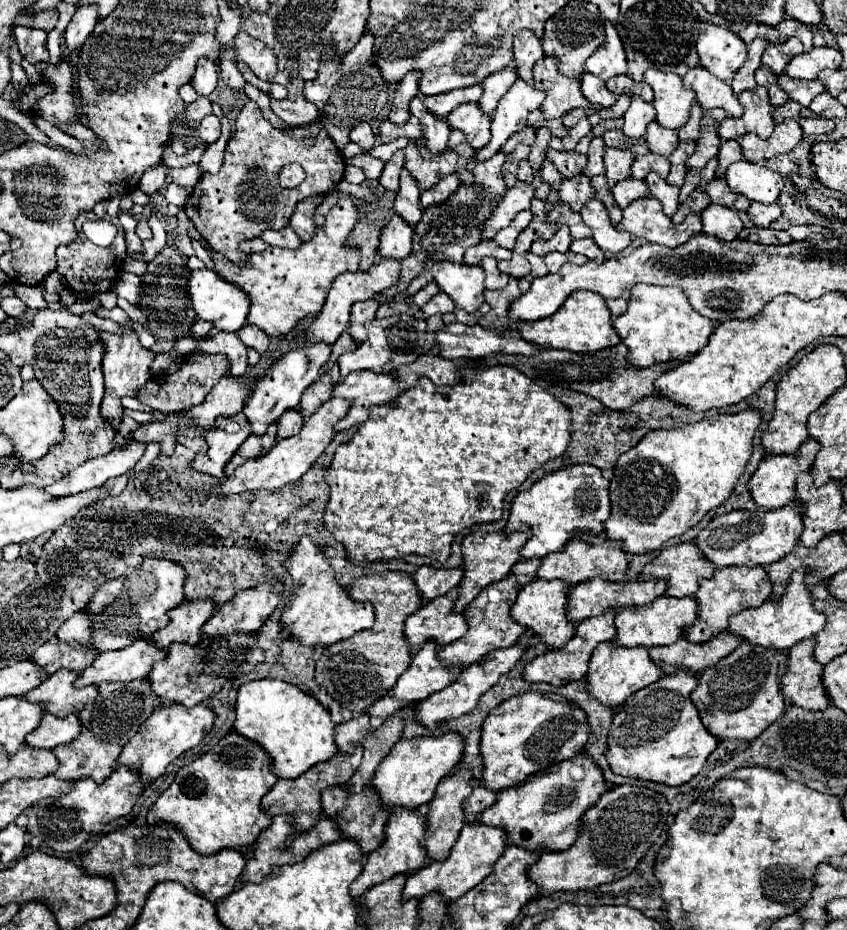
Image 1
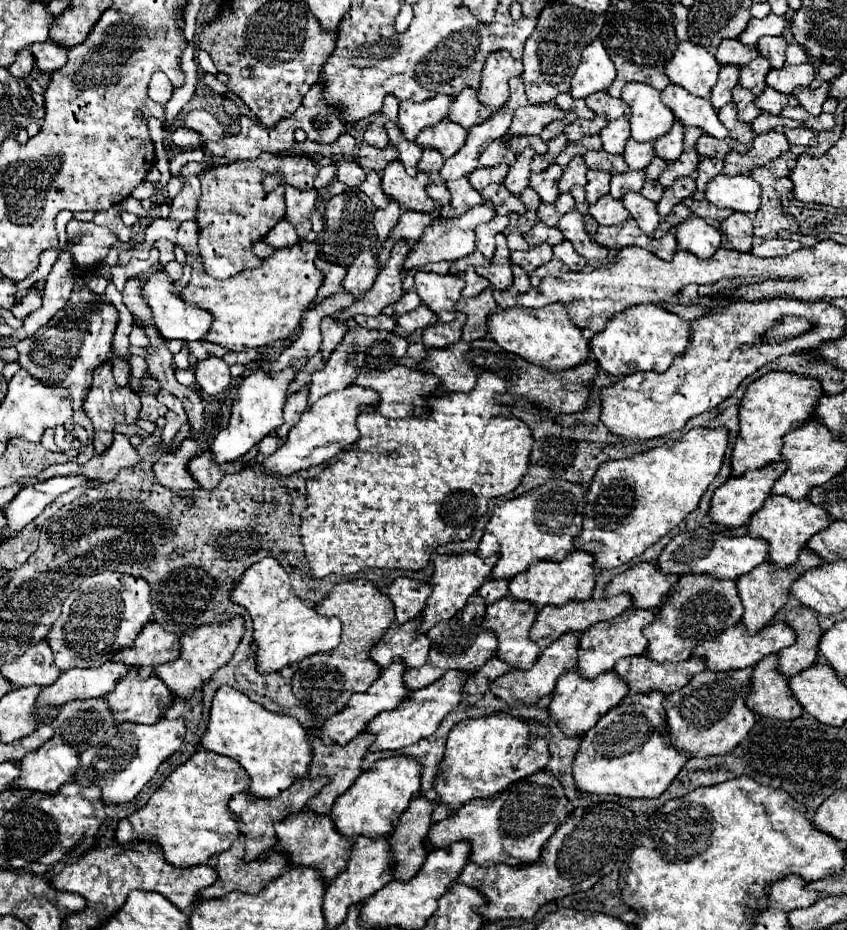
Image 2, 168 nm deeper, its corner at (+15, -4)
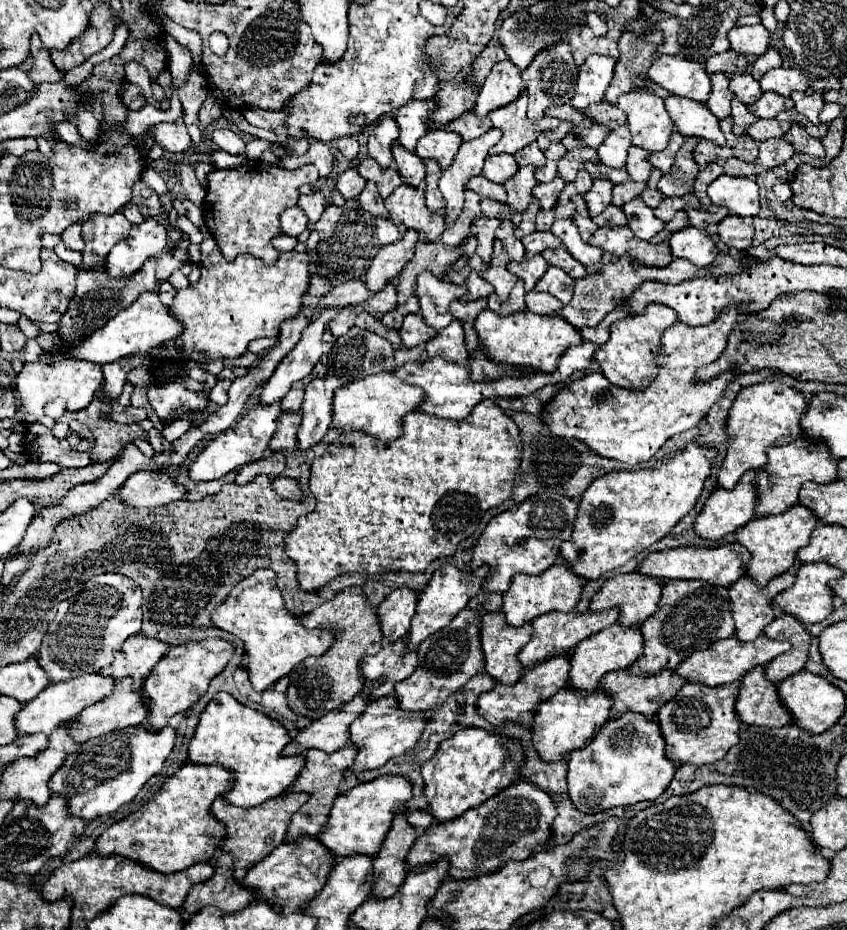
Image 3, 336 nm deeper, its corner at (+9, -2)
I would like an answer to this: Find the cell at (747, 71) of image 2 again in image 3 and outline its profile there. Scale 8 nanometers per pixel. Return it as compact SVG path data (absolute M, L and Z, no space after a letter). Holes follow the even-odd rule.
M738 73L730 79L730 89L734 91L734 95L744 101L746 105L758 101L758 97L762 97L762 89L760 83L752 77L752 73Z

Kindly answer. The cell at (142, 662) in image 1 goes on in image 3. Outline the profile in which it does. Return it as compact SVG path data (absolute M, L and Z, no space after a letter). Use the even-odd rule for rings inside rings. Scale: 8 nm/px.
M86 673L70 681L50 683L34 701L28 701L24 709L16 715L16 729L18 733L46 733L50 735L52 729L64 721L70 721L70 717L76 717L86 705L92 705L94 701L102 701L108 695L112 695L116 681L114 677L106 677L102 673Z

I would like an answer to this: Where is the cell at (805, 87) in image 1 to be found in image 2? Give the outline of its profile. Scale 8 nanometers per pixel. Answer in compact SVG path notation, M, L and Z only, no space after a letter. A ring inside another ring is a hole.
M766 87L762 95L754 99L754 103L756 107L760 107L760 111L766 111L770 115L780 115L780 111L788 105L788 99L790 99L788 95L780 95L778 91L772 91L770 87Z

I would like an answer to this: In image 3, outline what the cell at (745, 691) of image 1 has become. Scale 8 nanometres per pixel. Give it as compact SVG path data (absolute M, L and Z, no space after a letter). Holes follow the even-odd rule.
M742 681L722 685L722 689L706 689L706 685L686 683L674 699L662 705L658 711L658 723L666 741L666 755L674 763L714 763L740 741L740 725L738 717L734 717L734 697L738 697L738 685L742 685Z

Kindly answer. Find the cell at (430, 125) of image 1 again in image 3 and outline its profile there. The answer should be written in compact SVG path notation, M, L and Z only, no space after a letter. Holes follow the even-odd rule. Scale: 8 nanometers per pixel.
M396 143L392 145L392 155L394 155L396 167L398 167L402 179L412 187L422 187L424 177L426 177L426 169L424 169L426 163L416 153L412 153L408 149L402 149Z

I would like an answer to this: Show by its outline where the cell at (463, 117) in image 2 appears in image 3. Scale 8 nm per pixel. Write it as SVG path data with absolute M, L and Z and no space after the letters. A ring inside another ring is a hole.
M470 111L470 113L462 115L462 117L456 117L454 121L450 121L450 123L444 125L444 129L460 133L460 135L464 137L464 141L466 141L466 139L480 137L480 135L486 133L490 127L492 127L492 125L490 125L490 123L482 123L482 119L480 119L474 111Z

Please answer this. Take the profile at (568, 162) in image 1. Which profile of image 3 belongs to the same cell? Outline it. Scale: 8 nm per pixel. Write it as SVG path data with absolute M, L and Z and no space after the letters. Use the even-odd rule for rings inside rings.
M554 177L554 181L550 181L550 183L538 183L536 187L534 187L534 197L540 201L540 205L542 205L542 209L552 209L554 205L556 205L556 201L558 201L558 195L560 195L560 191L562 191L562 187L564 187L566 183L562 181L562 177Z

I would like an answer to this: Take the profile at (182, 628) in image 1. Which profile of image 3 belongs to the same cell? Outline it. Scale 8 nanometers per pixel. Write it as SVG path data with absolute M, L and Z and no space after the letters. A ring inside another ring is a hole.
M136 633L128 637L128 641L122 645L122 653L116 653L114 663L104 667L100 673L112 675L114 679L122 679L130 675L134 679L134 689L142 689L144 679L168 649L170 645L166 645L164 641Z

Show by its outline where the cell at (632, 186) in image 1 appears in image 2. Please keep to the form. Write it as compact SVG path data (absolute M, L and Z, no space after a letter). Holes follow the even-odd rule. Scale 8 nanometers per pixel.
M606 195L598 203L590 207L590 215L598 221L598 225L618 225L628 219L628 211L624 211L624 205L620 199L612 199L612 195Z

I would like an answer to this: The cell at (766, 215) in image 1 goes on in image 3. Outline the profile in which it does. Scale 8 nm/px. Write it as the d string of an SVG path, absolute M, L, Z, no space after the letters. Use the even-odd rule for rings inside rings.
M728 215L726 219L722 219L718 223L718 235L722 237L722 241L736 249L736 251L746 251L752 245L754 239L754 227L748 225L742 217L732 217Z

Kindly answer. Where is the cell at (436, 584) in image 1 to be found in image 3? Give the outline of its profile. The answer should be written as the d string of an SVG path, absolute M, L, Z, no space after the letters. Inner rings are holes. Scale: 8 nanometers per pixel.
M410 587L394 589L378 607L378 617L382 623L382 633L388 641L404 637L410 629L412 617L418 605L418 591Z

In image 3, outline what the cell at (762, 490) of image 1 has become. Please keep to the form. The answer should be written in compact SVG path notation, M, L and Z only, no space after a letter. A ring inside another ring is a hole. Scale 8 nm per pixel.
M744 481L734 489L714 489L704 503L704 509L696 517L696 533L704 539L722 539L726 533L734 533L754 517L756 483Z

